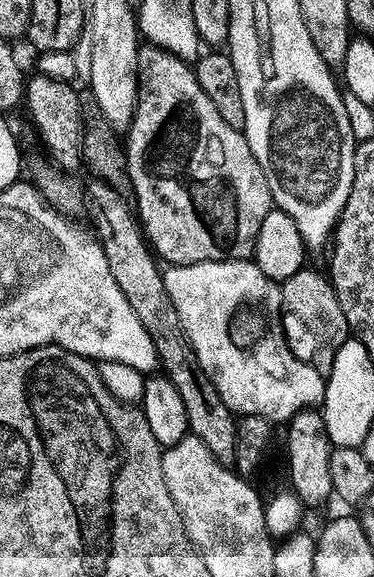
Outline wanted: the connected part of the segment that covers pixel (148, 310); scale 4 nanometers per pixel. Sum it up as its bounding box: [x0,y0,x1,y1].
[85,180,236,467]

